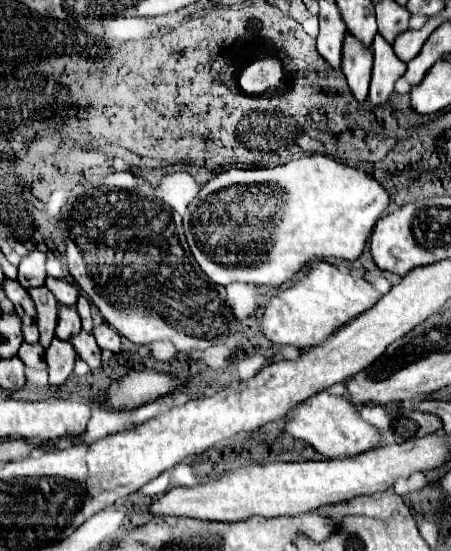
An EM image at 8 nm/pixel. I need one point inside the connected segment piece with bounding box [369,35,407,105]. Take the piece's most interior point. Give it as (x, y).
(388, 68)

